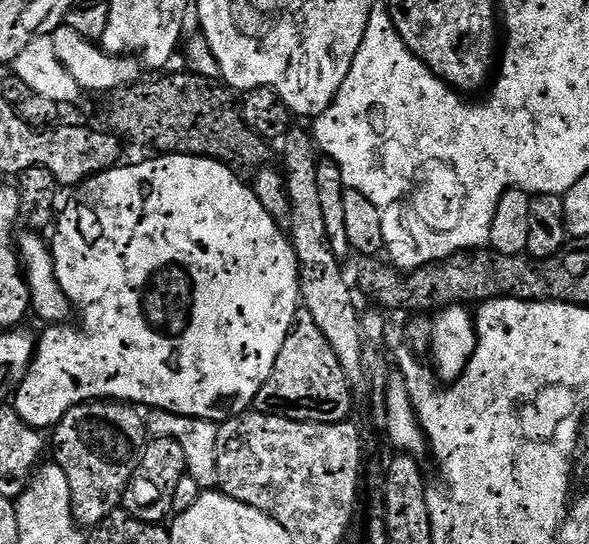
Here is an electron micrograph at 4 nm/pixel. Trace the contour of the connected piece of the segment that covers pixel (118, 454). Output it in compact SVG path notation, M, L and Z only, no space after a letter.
M94 401L72 407L61 422L51 431L51 453L56 466L65 474L65 486L71 489L71 505L74 520L82 528L98 527L105 519L122 506L125 487L133 475L134 460L129 460L129 435L124 431L125 423L133 419L132 410L123 409L116 401Z

